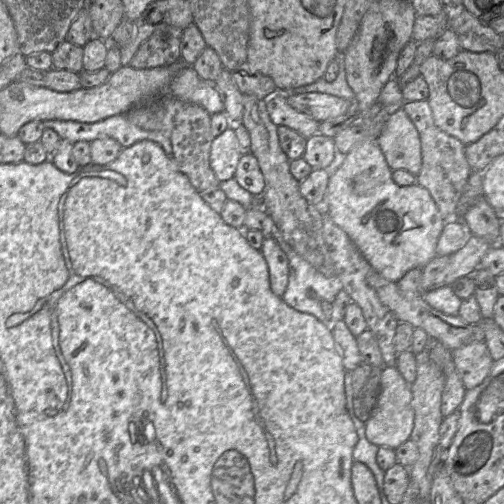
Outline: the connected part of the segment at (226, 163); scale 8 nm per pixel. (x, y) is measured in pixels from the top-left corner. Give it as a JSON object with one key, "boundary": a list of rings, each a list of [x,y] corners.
{"boundary":[[[231,125],[214,138],[211,144],[210,166],[220,182],[234,177],[241,156],[233,125]]]}

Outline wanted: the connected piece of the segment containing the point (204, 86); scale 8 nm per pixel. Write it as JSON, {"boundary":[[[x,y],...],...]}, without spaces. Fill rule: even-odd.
{"boundary":[[[184,65],[169,85],[169,94],[204,108],[210,115],[224,112],[214,84],[199,77],[191,65]]]}

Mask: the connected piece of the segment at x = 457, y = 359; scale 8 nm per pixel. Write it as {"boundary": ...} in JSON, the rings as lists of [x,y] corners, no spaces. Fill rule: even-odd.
{"boundary":[[[485,341],[452,350],[452,357],[466,390],[480,385],[489,375],[494,363]]]}

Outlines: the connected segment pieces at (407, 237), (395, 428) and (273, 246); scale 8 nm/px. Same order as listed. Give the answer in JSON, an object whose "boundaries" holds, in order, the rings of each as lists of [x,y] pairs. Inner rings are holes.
{"boundaries":[[[[378,138],[362,139],[330,171],[326,212],[381,276],[398,282],[409,270],[423,268],[437,256],[437,242],[445,225],[437,205],[419,184],[399,186],[394,182]]],[[[396,366],[382,367],[380,394],[376,406],[365,423],[367,440],[378,446],[396,449],[408,439],[414,427],[414,409],[412,407],[411,384],[401,375]]],[[[272,236],[264,238],[260,251],[268,265],[271,289],[281,297],[288,285],[289,261],[287,255]]]]}

